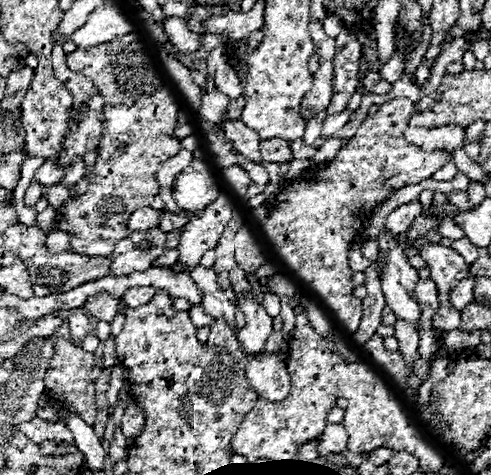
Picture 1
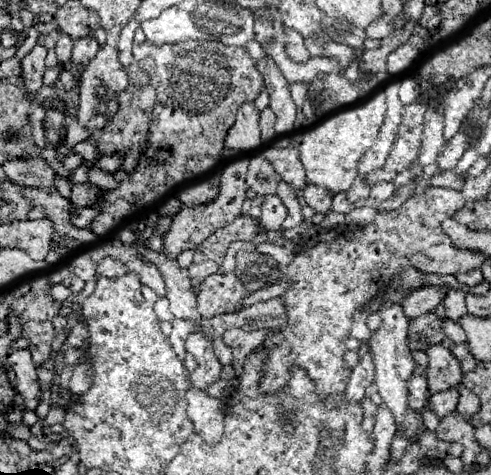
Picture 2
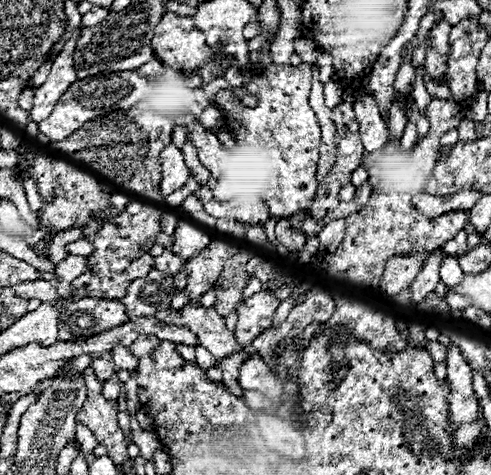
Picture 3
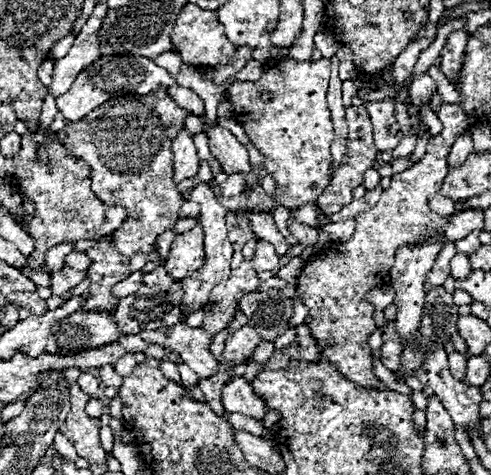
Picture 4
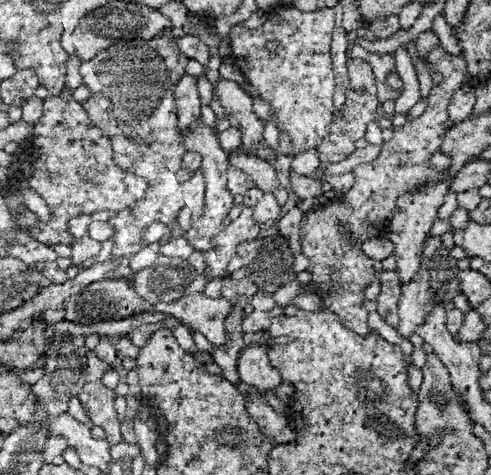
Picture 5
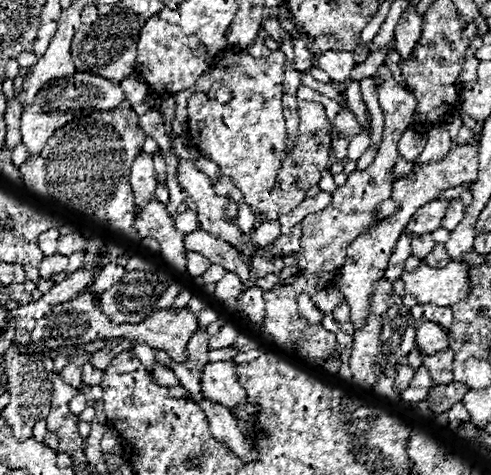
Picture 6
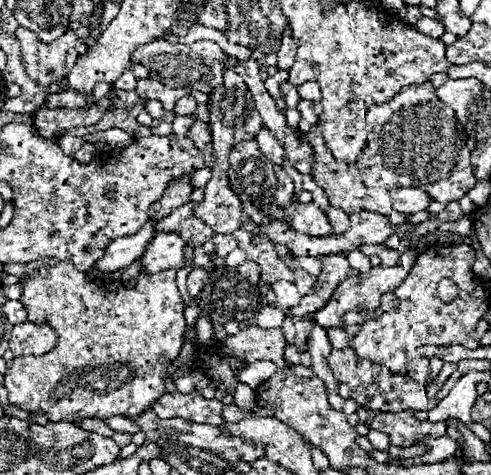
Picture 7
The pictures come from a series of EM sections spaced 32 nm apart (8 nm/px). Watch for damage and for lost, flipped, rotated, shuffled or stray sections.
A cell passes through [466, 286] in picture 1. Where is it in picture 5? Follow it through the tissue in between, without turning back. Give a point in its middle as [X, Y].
[472, 329]

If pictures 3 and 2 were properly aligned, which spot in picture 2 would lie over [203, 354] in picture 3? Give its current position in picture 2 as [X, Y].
[162, 303]

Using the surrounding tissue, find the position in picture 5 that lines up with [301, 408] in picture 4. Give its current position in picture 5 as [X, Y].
[318, 383]

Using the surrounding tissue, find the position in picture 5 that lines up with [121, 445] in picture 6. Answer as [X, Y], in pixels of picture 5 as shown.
[155, 419]

